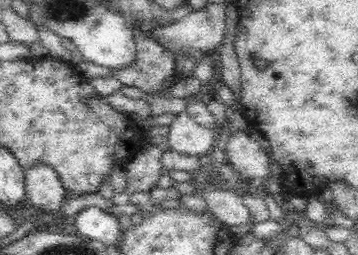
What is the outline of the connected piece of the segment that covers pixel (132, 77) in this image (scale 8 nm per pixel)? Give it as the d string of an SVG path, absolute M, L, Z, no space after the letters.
M140 36L135 43L135 60L126 67L111 69L111 77L123 85L139 87L148 94L168 89L162 81L174 75L173 53L146 36Z

